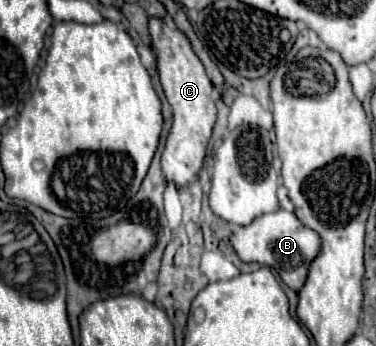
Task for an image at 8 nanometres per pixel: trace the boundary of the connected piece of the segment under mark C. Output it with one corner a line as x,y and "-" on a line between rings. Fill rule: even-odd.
152,18
150,36
152,36
152,48
156,52
156,60
158,60
160,82
162,82
166,100
170,102
174,112
174,122
166,140
166,148
162,152
162,174
166,182
174,184
176,188
186,188
198,180
200,170
204,166
206,148
216,122
216,106
212,98
214,86
208,80
202,62
192,52
188,38
170,22
170,18
166,20

